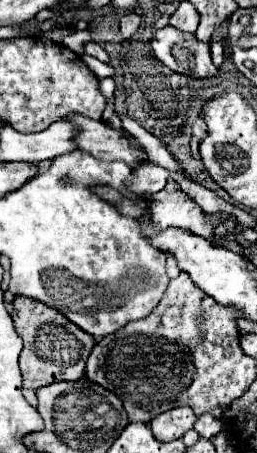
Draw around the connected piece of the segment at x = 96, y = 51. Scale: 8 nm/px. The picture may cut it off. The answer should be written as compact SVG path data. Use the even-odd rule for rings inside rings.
M89 42L87 46L85 46L85 54L89 54L89 56L93 56L93 58L97 58L97 60L101 60L101 62L105 62L105 64L109 64L111 62L111 58L109 58L109 54L99 46L99 44L95 44L95 42Z

